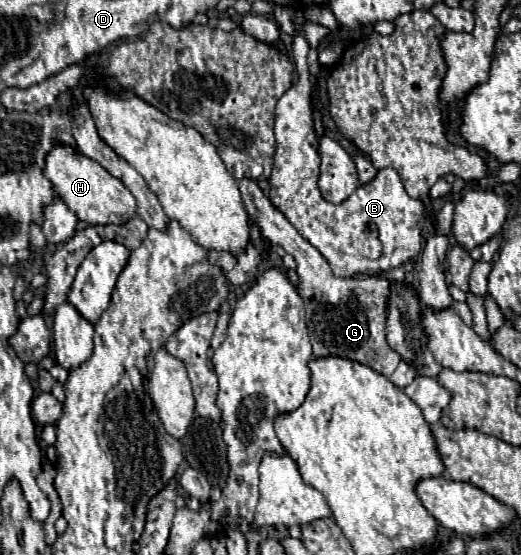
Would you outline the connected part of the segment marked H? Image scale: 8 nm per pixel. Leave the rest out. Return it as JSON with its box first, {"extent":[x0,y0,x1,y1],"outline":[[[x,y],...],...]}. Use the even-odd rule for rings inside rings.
{"extent":[44,145,136,225],"outline":[[[56,145],[48,157],[44,175],[54,183],[56,193],[88,225],[124,225],[136,215],[136,199],[130,189],[112,177],[100,163],[76,153],[72,147]]]}

